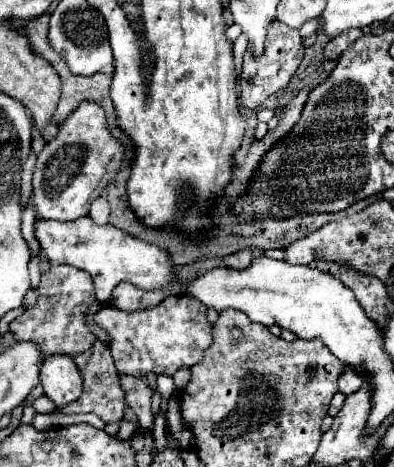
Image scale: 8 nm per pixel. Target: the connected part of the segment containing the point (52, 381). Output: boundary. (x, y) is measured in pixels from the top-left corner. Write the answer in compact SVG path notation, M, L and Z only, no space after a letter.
M47 356L41 362L41 386L45 396L55 402L57 408L71 404L83 392L83 380L79 368L71 356Z

